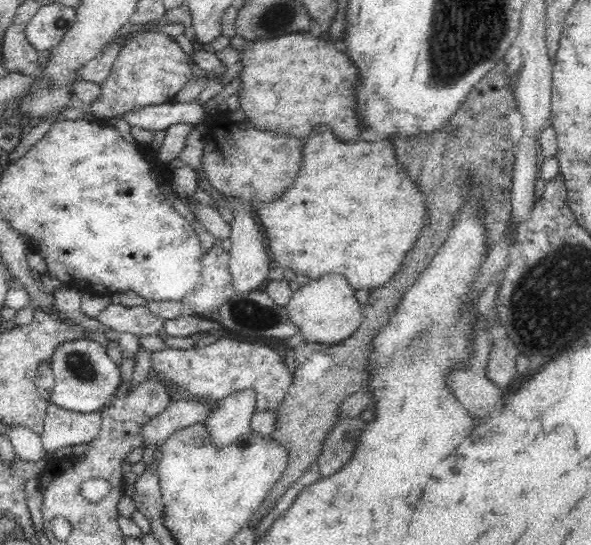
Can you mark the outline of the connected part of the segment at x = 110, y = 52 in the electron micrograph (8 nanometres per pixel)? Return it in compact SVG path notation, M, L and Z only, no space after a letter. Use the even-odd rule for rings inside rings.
M133 32L129 35L120 35L111 39L95 59L83 64L83 67L78 71L78 79L91 81L91 83L103 83L107 79L122 47L131 37L133 37Z

